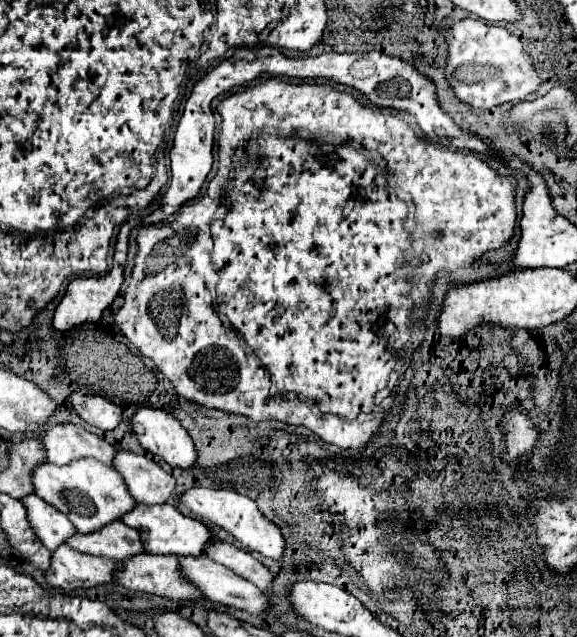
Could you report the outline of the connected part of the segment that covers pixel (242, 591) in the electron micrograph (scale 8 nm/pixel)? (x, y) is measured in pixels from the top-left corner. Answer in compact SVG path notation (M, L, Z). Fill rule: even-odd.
M206 555L204 557L178 557L178 565L180 565L182 577L188 579L190 585L196 585L196 589L200 589L202 595L206 595L210 601L218 601L218 603L224 603L236 609L244 609L252 615L260 615L264 609L268 609L268 601L262 597L262 591L254 583L242 579L228 567L208 559Z

